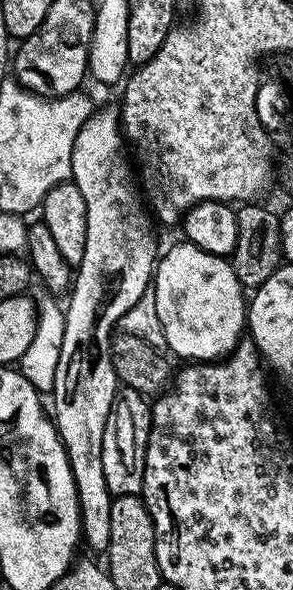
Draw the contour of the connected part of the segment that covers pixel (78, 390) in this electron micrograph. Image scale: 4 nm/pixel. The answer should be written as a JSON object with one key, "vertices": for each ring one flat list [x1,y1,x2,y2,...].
{"vertices":[[98,108,89,116,87,123,83,123,79,135,75,135,75,147,71,151,71,180,79,187,79,191,83,191,83,203,87,203,87,251,81,264,76,266,75,280,67,297,69,305,64,306,63,351,59,355,59,367,53,369,51,417,71,463,71,475,75,479,81,512,81,536,86,546,89,544,99,551,105,551,111,543,111,507,114,501,113,492,107,487,107,479,103,476,103,431,107,427,107,415,111,411,113,400,119,392,117,372,109,354,109,342,115,329,113,324,125,312,128,314,140,306,137,304,144,293,146,296,159,260,159,248,157,249,157,241,153,238,154,222,139,192,134,166,131,161,129,166,128,160,130,161,127,142,121,131,118,110]]}

